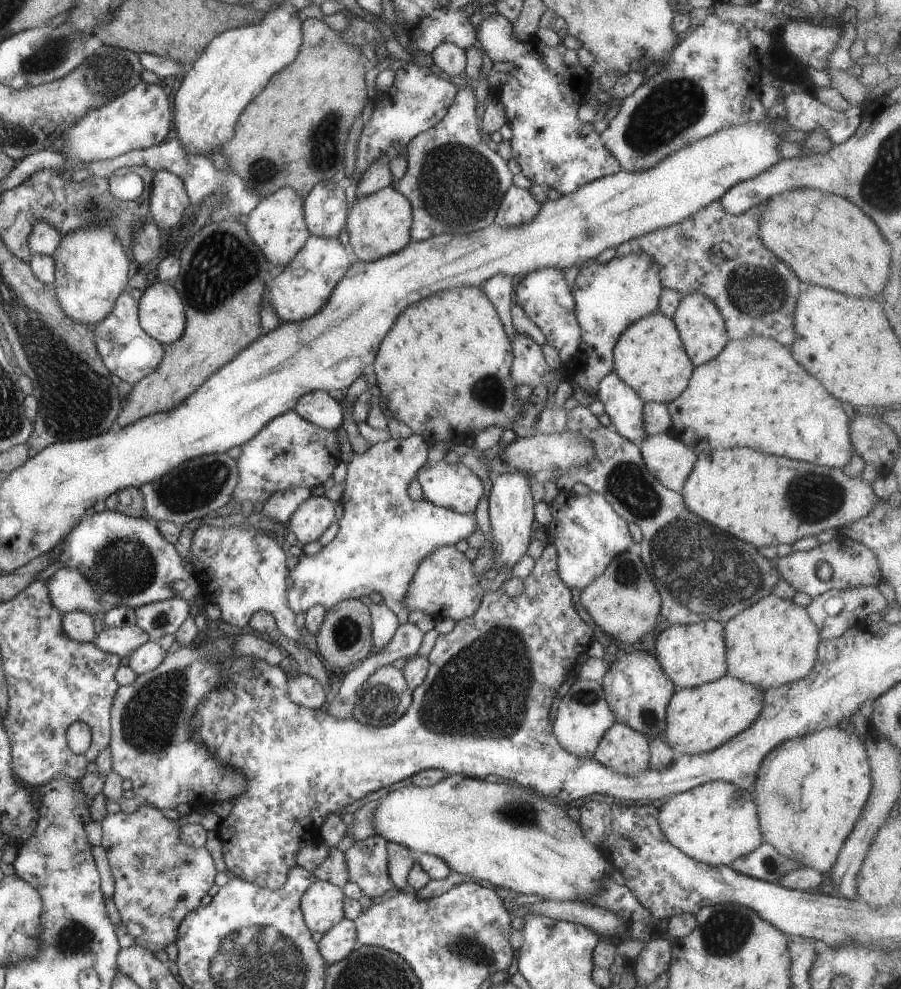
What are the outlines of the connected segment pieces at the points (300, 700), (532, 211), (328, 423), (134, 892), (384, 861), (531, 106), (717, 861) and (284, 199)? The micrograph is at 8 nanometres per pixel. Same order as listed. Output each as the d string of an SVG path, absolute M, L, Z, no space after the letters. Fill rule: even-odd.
M300 674L294 679L290 678L287 686L288 697L295 704L311 710L325 708L328 692L314 678Z
M512 185L499 205L495 224L502 227L525 224L532 220L540 208L540 202L533 199L528 189Z
M311 391L301 396L293 409L303 420L323 430L338 429L343 423L343 408L325 391Z
M142 805L128 815L108 814L102 822L101 846L106 849L108 863L116 881L114 904L135 944L154 954L176 943L182 920L201 906L201 900L215 884L217 871L210 852L206 847L192 847L183 842L180 830L176 821L168 820L161 809L149 805Z
M371 835L366 839L356 839L356 842L343 852L349 883L355 883L363 891L363 895L372 899L384 896L394 885L389 878L387 844L380 836Z
M494 11L477 26L477 39L490 59L513 62L517 66L509 72L508 82L499 88L496 97L510 117L508 124L512 128L511 157L522 167L521 174L533 185L545 185L566 195L574 193L587 183L622 170L601 142L594 126L582 123L577 116L589 87L588 68L581 65L577 52L567 49L562 41L556 48L549 48L536 36L520 42L513 38L511 28L511 23L502 14Z
M707 781L691 790L676 794L659 809L658 825L666 839L683 854L708 865L732 865L739 857L763 844L756 804L752 794L723 781Z
M289 187L280 188L277 192L262 199L248 214L245 228L272 267L289 265L294 256L311 238L304 219L303 201Z

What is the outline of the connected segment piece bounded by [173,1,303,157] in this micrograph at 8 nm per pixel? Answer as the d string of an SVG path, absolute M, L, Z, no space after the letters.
M285 1L265 12L264 19L258 25L229 29L208 44L204 53L185 74L182 86L174 96L174 127L178 133L177 138L188 153L210 157L209 153L219 150L234 135L234 126L245 107L260 95L274 74L289 66L300 53L303 42L302 24L296 4Z

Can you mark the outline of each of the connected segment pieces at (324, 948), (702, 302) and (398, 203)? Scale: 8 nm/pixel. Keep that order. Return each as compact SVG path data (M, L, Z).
M344 918L322 936L317 946L325 964L330 966L348 957L357 947L356 940L355 922Z
M697 291L683 297L672 318L694 367L704 365L706 362L717 358L718 354L722 353L726 344L731 340L728 337L725 321L720 310L709 297Z
M392 185L370 195L356 196L347 216L349 244L352 245L352 250L359 261L379 260L399 252L408 242L411 242L413 208L408 198Z

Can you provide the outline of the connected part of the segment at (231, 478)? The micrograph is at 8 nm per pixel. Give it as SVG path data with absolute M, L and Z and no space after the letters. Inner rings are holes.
M215 453L200 456L171 469L166 475L156 478L153 482L139 487L143 497L144 513L152 522L165 521L182 528L184 524L200 519L208 521L208 516L219 508L224 507L230 500L233 489L238 485L239 473L237 460L233 460L226 453Z

